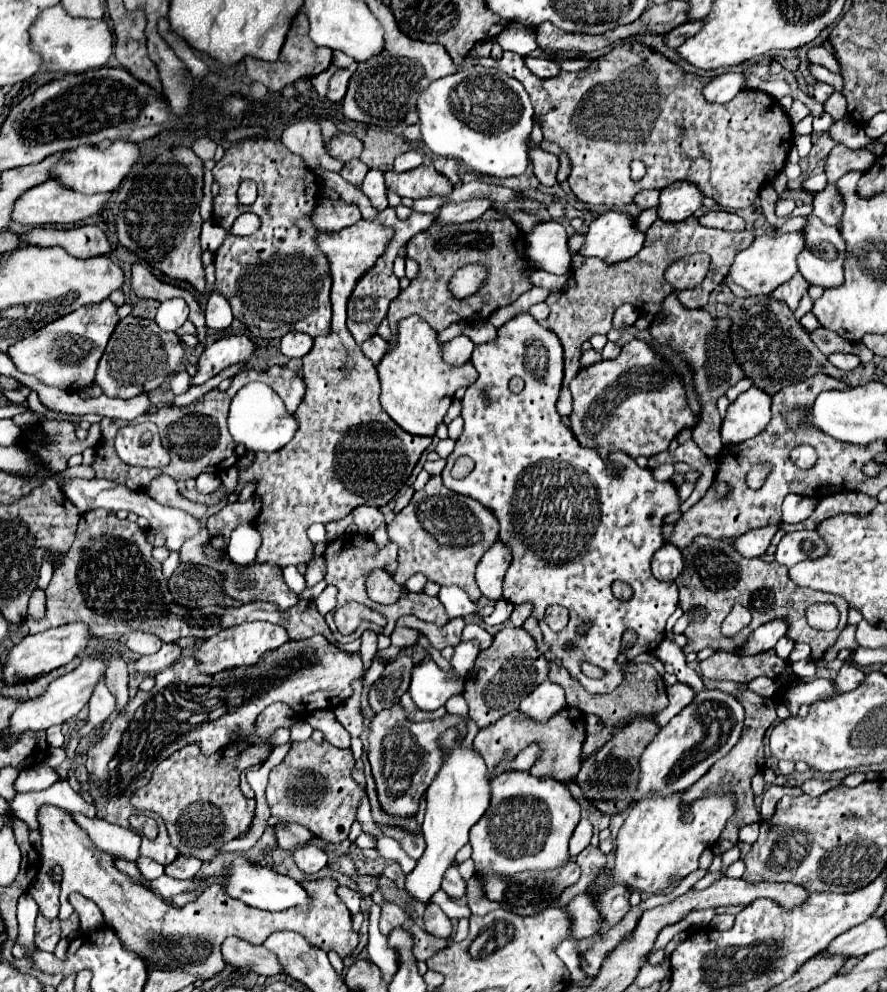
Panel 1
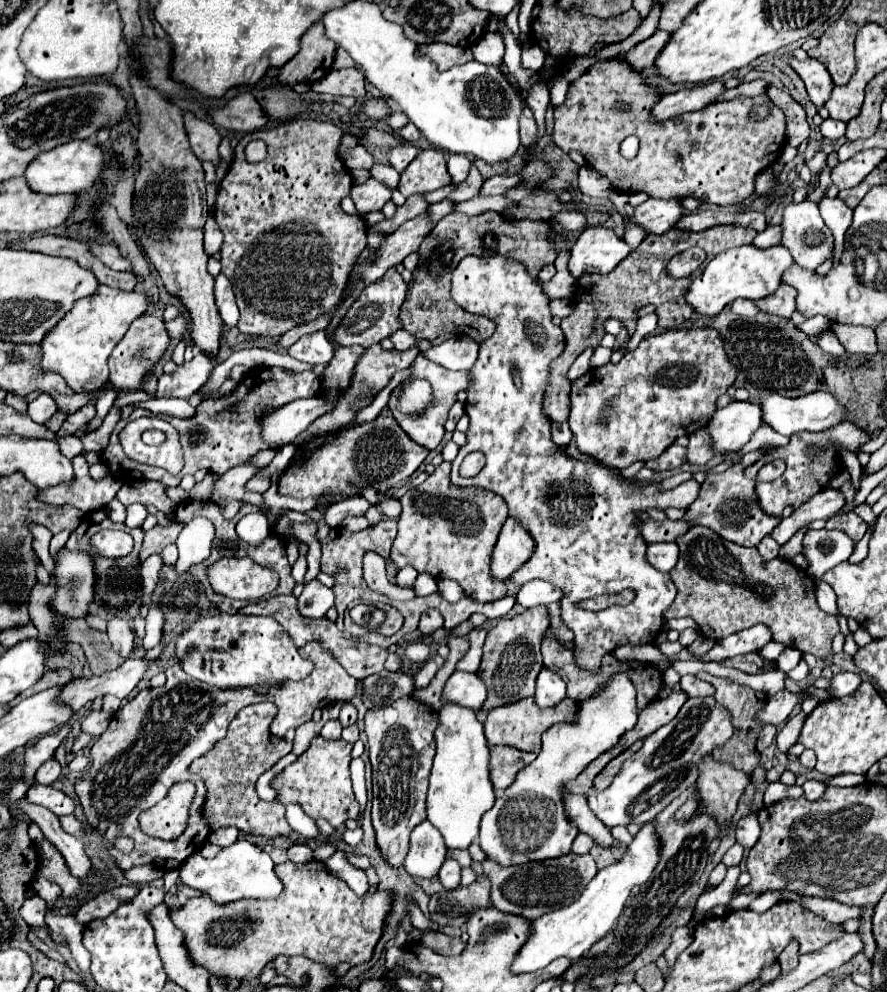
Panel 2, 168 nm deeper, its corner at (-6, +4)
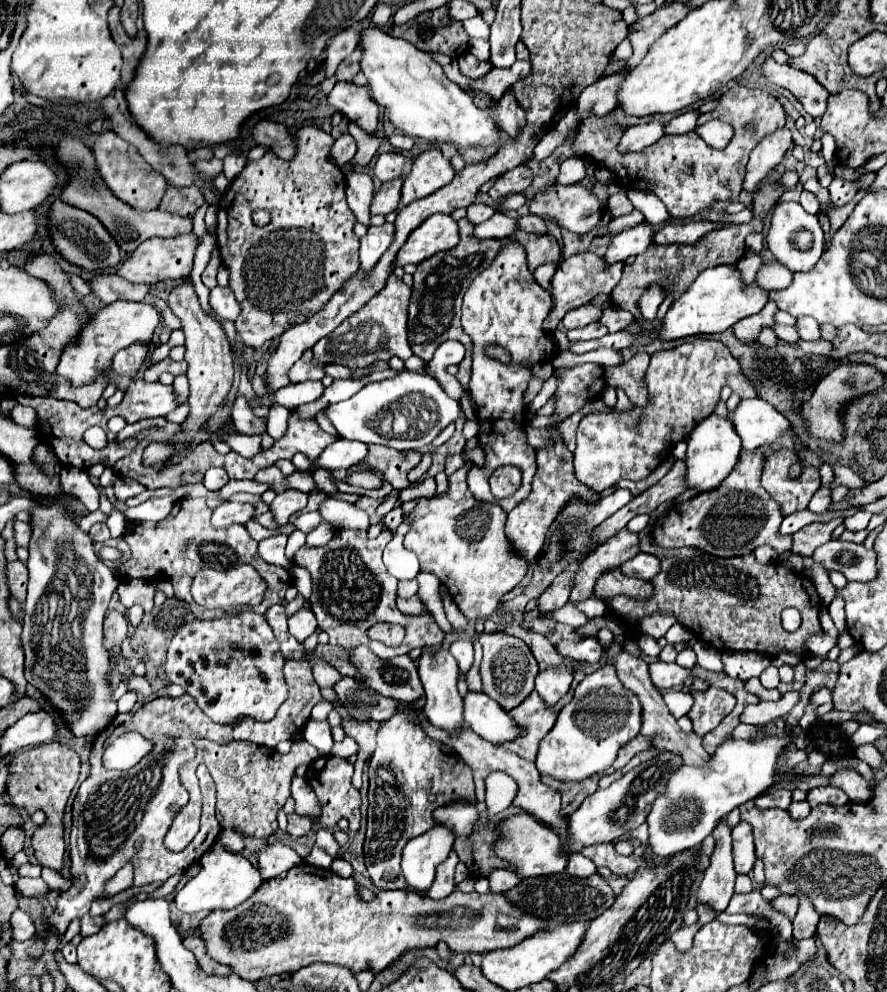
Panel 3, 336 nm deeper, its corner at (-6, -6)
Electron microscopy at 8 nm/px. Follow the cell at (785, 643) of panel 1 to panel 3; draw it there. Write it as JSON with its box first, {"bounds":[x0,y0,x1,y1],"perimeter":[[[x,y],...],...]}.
{"bounds":[723,652,771,680],"perimeter":[[[723,652],[725,672],[735,680],[747,680],[751,676],[761,676],[761,672],[771,666],[771,658],[759,652]]]}

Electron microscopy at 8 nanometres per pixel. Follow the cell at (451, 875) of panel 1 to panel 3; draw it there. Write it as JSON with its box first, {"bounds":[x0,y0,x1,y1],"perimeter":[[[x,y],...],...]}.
{"bounds":[425,850,459,900],"perimeter":[[[451,850],[449,858],[437,868],[437,876],[435,876],[433,888],[429,888],[425,892],[427,896],[433,896],[435,900],[441,900],[441,898],[447,898],[455,890],[455,866],[457,866],[457,862],[459,862],[459,858]]]}

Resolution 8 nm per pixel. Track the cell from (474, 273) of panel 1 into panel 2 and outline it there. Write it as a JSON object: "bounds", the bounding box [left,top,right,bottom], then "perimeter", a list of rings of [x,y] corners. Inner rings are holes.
{"bounds":[451,256,699,672],"perimeter":[[[467,256],[459,262],[459,266],[453,272],[453,300],[467,312],[487,316],[491,322],[495,322],[493,336],[479,346],[479,358],[469,370],[471,382],[465,388],[467,402],[465,412],[469,416],[469,432],[467,432],[467,444],[459,450],[457,458],[453,460],[451,470],[451,482],[457,486],[475,484],[479,488],[491,490],[505,498],[509,506],[509,516],[519,518],[521,526],[535,538],[535,554],[529,562],[525,562],[513,576],[511,582],[517,586],[523,586],[529,580],[541,578],[551,582],[553,586],[565,590],[565,598],[561,604],[561,614],[567,626],[575,632],[575,658],[577,664],[583,670],[597,672],[599,662],[603,654],[609,654],[617,646],[623,644],[649,644],[653,642],[663,626],[663,612],[671,606],[675,598],[675,586],[669,578],[669,574],[655,570],[647,558],[645,550],[647,544],[641,538],[635,520],[635,512],[645,512],[647,508],[687,508],[699,494],[699,484],[695,480],[687,480],[685,484],[677,486],[669,492],[659,492],[659,486],[647,486],[643,490],[631,486],[633,482],[623,482],[619,476],[619,470],[611,470],[603,464],[589,464],[575,458],[569,458],[567,454],[559,452],[559,446],[551,440],[551,426],[549,418],[543,414],[541,404],[545,398],[545,384],[549,378],[549,364],[565,350],[565,334],[563,330],[553,324],[553,316],[549,310],[549,298],[545,296],[541,282],[527,276],[527,268],[519,260],[503,258],[503,256]],[[511,366],[517,366],[521,374],[521,386],[517,388],[513,384]],[[469,452],[483,452],[487,458],[485,468],[475,478],[463,478],[459,474],[459,466],[463,458]],[[631,588],[635,592],[635,600],[627,606],[609,606],[601,612],[589,612],[577,606],[577,600],[595,598],[599,594],[617,594],[621,590]]]}

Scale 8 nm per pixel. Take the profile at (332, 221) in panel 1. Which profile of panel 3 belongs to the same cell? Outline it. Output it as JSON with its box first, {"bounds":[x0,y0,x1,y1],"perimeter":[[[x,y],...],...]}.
{"bounds":[371,178,403,216],"perimeter":[[[401,178],[381,184],[381,188],[375,192],[373,202],[371,202],[371,216],[375,216],[375,214],[389,214],[389,212],[393,212],[399,206],[401,184],[403,184]]]}

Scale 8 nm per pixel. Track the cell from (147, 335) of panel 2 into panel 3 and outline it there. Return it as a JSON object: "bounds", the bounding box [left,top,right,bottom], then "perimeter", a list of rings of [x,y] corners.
{"bounds":[113,342,151,378],"perimeter":[[[135,342],[123,350],[119,350],[113,358],[113,372],[121,374],[121,376],[129,376],[133,378],[145,364],[145,360],[151,354],[151,344],[143,344],[143,342]]]}

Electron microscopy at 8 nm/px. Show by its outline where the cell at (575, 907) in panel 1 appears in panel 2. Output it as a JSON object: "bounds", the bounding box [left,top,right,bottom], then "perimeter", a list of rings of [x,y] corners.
{"bounds":[511,824,661,974],"perimeter":[[[645,824],[629,844],[625,856],[617,864],[599,870],[577,902],[573,902],[571,906],[551,910],[531,920],[531,934],[523,944],[523,948],[519,950],[519,954],[515,956],[511,972],[513,974],[535,972],[543,970],[555,958],[565,956],[569,960],[579,960],[583,954],[587,954],[593,944],[597,944],[613,930],[613,924],[621,916],[625,902],[631,894],[631,888],[647,882],[647,878],[657,866],[655,862],[659,862],[659,854],[661,854],[661,842],[655,834],[655,828],[651,824]]]}

